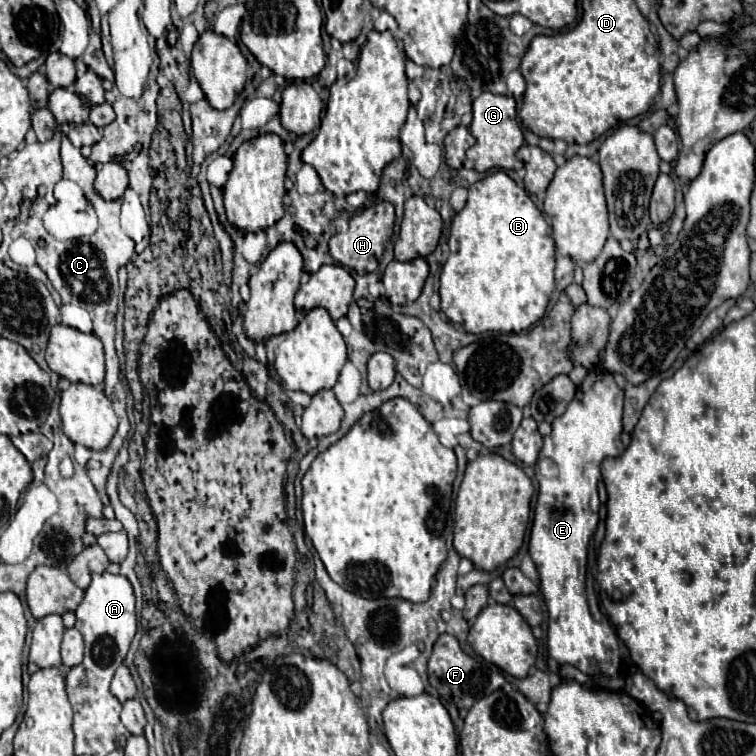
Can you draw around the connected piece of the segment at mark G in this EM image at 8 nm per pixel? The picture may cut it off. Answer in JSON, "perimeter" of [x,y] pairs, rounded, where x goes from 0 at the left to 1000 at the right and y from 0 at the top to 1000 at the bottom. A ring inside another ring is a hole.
{"perimeter":[[[636,123],[626,134],[626,163],[623,163],[623,176],[631,184],[631,189],[618,200],[618,210],[626,213],[631,226],[644,226],[644,224],[689,224],[692,216],[684,210],[684,200],[692,192],[694,181],[692,173],[684,163],[684,144],[681,144],[681,131],[671,126],[652,126],[652,123]]]}

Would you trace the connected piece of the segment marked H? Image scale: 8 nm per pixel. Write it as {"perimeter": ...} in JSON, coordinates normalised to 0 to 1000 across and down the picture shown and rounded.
{"perimeter":[[[501,266],[501,269],[480,276],[478,282],[472,282],[470,287],[464,287],[462,303],[456,308],[446,308],[446,311],[438,313],[438,319],[435,319],[435,335],[438,335],[438,340],[446,348],[451,348],[454,353],[470,356],[475,364],[496,358],[499,351],[501,351],[501,343],[507,340],[509,319],[517,313],[520,292],[522,292],[522,276],[512,266]]]}

